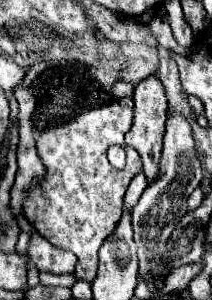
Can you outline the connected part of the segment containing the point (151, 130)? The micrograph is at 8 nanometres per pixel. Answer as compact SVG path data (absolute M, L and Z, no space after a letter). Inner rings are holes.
M148 77L148 79L140 81L134 87L132 99L134 99L134 125L126 133L126 145L134 147L140 153L142 163L144 163L144 173L146 173L148 181L152 181L158 175L158 161L160 161L160 153L162 153L162 137L164 137L168 101L166 101L162 83L156 77Z

